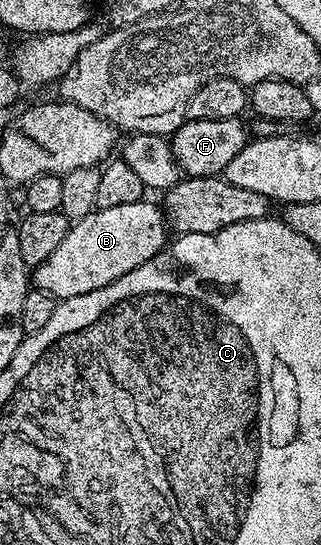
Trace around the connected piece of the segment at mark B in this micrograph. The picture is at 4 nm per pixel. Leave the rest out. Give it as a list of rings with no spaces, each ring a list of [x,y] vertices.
[[[151,199],[125,203],[123,207],[97,208],[69,228],[66,239],[46,263],[35,266],[35,288],[55,299],[86,295],[122,279],[134,267],[142,267],[142,263],[165,252],[169,241],[170,226],[163,208]]]

